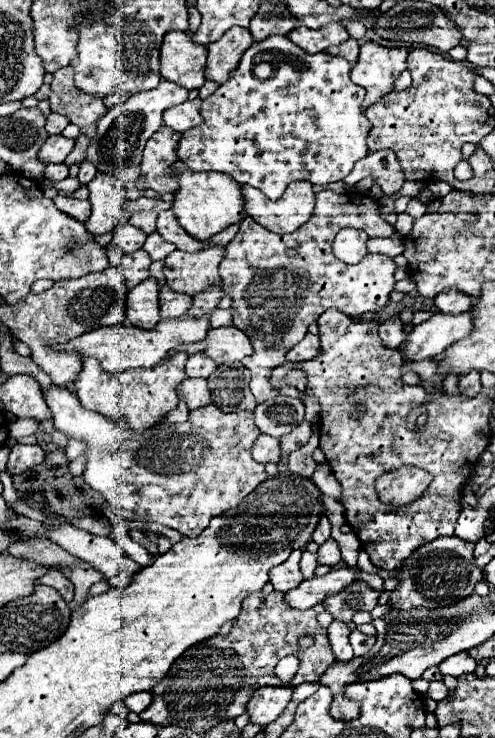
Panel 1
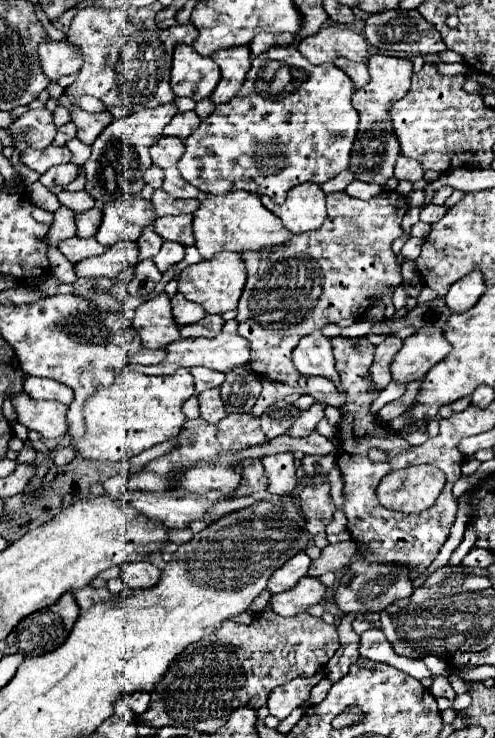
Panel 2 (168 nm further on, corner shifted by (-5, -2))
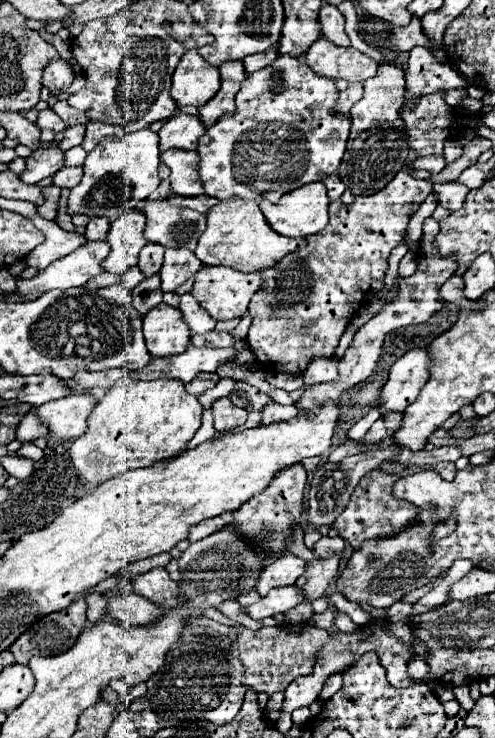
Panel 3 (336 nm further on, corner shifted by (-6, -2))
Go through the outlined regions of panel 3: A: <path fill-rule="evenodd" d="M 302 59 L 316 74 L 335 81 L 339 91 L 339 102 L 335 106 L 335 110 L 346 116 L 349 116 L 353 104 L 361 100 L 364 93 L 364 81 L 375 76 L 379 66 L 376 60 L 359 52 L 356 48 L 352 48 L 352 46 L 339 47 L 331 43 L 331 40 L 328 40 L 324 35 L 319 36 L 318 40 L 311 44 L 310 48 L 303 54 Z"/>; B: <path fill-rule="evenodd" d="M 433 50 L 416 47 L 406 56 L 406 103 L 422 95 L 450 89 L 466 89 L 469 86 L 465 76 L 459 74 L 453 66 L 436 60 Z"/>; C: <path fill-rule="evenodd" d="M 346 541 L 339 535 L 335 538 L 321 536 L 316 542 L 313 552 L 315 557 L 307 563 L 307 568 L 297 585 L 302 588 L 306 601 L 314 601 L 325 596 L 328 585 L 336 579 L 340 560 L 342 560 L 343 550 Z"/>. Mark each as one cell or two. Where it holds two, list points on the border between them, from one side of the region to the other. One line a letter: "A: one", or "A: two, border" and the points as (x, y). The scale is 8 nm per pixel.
A: two, border (334, 80), (342, 78), (348, 82), (362, 83)
B: one
C: two, border (342, 552), (339, 551), (324, 558), (315, 557)

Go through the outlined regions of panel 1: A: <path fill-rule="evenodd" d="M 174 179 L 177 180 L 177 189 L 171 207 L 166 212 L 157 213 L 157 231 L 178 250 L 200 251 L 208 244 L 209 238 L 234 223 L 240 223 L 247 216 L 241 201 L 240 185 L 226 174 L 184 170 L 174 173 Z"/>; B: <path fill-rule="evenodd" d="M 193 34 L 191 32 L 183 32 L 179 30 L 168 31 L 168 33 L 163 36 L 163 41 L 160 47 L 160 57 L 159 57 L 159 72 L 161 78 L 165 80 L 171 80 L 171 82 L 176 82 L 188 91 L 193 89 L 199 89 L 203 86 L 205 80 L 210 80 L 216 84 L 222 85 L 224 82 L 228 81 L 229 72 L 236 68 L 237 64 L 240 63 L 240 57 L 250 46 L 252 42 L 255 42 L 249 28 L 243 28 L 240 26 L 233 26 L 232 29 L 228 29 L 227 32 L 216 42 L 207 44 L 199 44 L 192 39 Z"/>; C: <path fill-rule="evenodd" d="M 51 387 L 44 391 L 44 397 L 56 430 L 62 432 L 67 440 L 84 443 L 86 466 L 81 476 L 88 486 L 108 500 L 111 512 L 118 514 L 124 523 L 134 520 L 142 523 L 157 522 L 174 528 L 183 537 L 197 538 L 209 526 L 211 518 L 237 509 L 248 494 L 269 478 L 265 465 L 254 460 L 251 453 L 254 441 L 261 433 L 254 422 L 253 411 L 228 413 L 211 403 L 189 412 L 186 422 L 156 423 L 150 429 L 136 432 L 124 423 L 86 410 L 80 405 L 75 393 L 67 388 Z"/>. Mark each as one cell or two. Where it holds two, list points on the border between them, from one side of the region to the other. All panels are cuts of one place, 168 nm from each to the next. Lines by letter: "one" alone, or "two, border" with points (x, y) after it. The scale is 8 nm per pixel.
A: two, border (169, 208), (175, 219), (191, 235), (197, 239), (207, 239)
B: two, border (207, 46), (204, 69), (204, 76), (207, 79)
C: one

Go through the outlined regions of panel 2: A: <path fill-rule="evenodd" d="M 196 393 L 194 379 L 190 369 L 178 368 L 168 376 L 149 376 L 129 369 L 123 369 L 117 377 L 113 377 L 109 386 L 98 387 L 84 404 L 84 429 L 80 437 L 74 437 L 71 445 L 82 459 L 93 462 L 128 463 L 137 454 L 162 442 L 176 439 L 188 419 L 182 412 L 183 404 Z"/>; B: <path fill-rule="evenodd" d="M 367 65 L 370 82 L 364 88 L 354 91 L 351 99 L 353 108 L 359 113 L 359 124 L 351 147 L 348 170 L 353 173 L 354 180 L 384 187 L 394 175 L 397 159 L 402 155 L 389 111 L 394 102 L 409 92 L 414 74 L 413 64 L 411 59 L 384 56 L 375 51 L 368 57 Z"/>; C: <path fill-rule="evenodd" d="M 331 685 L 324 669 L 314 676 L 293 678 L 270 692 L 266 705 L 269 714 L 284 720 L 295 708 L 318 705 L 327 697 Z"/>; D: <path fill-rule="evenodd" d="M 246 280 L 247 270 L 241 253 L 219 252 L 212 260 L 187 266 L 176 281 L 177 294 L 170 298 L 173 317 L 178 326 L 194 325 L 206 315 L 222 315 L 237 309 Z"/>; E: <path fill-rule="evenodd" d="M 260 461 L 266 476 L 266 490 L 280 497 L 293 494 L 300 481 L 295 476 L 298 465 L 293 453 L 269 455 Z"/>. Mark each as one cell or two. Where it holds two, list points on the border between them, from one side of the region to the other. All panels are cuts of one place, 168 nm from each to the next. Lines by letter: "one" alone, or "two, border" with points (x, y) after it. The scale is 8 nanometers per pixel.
A: one
B: one
C: two, border (325, 677), (310, 691), (307, 704)
D: two, border (178, 290), (187, 299), (198, 303), (206, 314)
E: one

